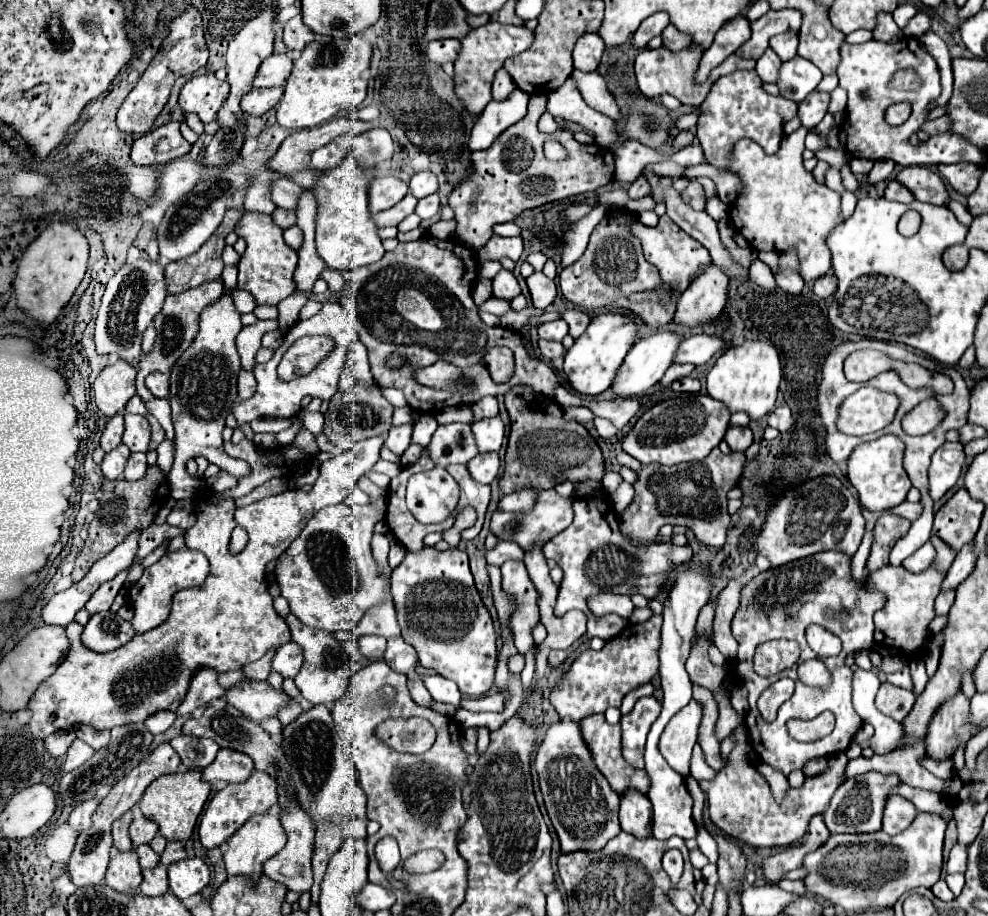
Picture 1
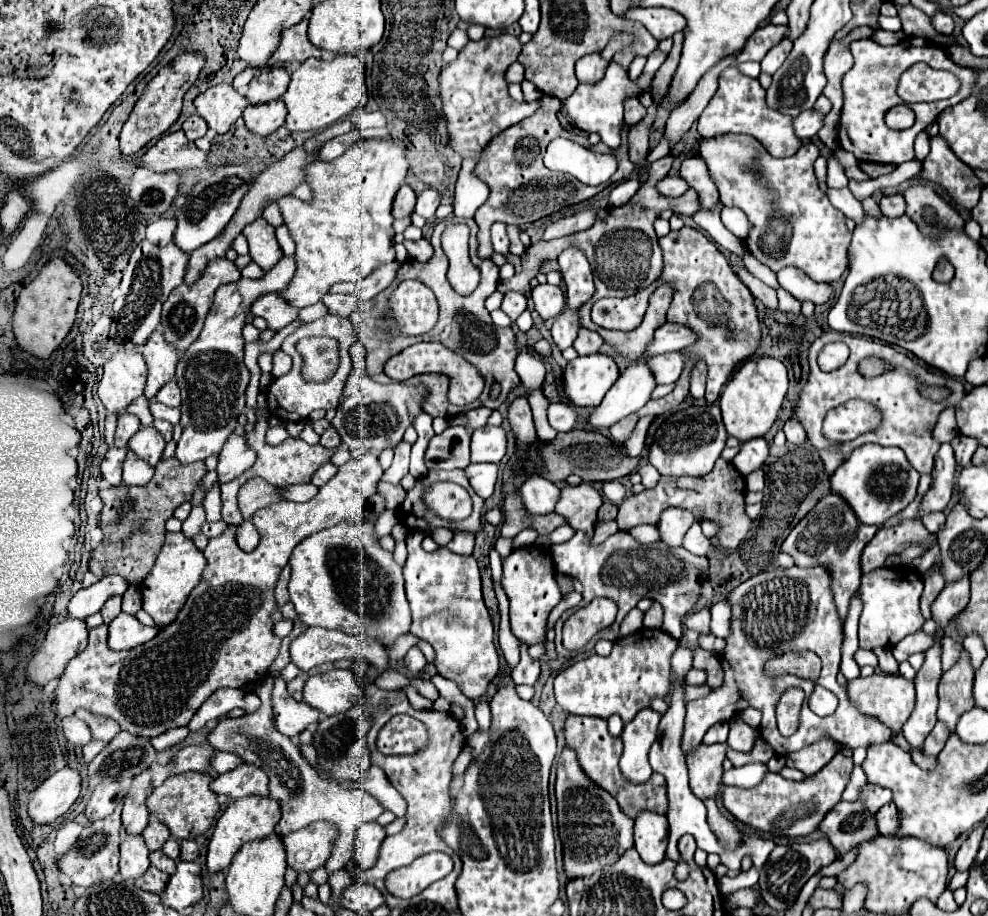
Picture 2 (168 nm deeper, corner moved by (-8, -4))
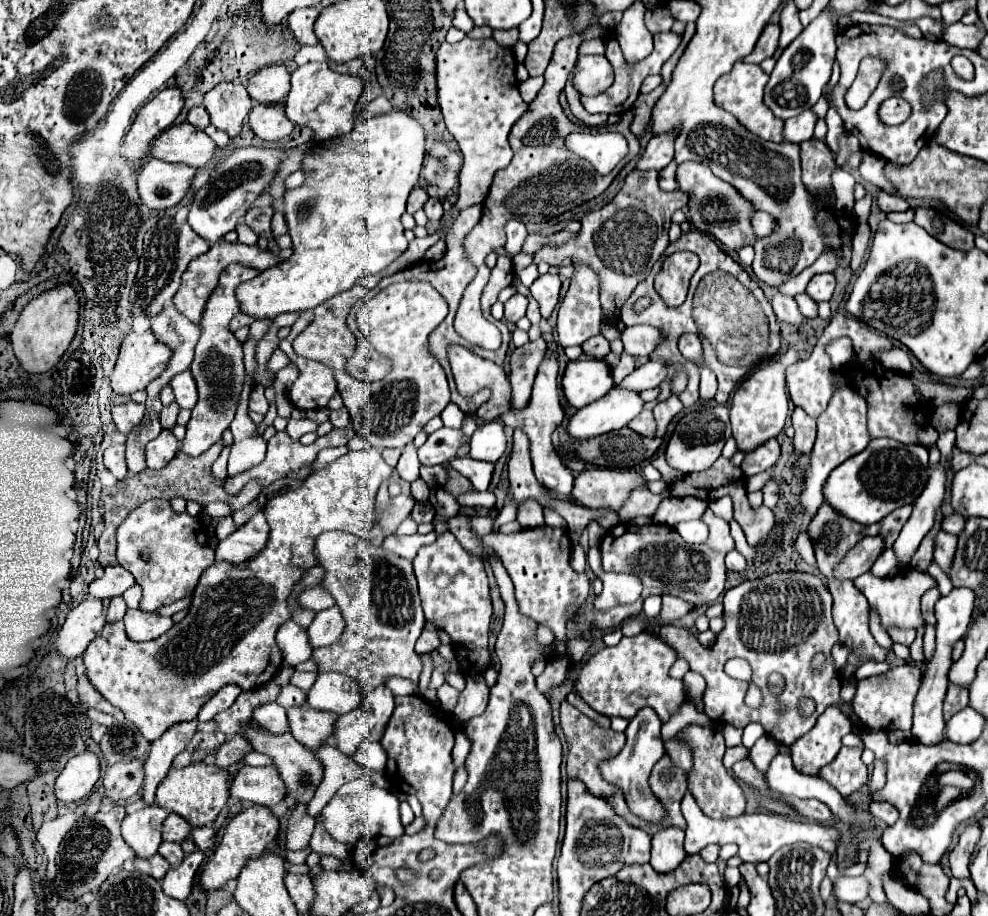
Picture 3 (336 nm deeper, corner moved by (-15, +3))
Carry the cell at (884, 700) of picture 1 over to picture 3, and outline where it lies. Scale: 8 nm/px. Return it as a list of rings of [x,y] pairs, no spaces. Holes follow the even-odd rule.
[[[916,665],[892,667],[890,671],[886,671],[882,675],[860,679],[856,695],[852,699],[854,713],[870,729],[910,731],[910,727],[912,727],[912,703],[914,703],[916,691],[920,687],[920,679],[922,679],[922,671]]]

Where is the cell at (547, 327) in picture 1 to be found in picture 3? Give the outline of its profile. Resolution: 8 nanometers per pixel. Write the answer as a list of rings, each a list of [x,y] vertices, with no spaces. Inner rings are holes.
[[[572,263],[574,265],[574,275],[570,281],[570,289],[564,297],[564,301],[560,303],[558,309],[558,341],[562,347],[570,347],[570,345],[582,345],[586,339],[590,339],[592,335],[600,333],[600,319],[602,319],[602,307],[600,307],[600,279],[598,275],[592,271],[592,267],[588,263]]]

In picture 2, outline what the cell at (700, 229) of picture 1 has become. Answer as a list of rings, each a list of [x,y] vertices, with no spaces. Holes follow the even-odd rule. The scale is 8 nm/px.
[[[733,262],[733,270],[735,270],[735,274],[741,278],[741,282],[751,290],[751,294],[753,294],[763,306],[767,306],[769,310],[777,310],[777,294],[775,294],[773,288],[769,288],[769,286],[763,284],[761,280],[757,280],[749,270],[745,270],[743,266],[739,266],[739,264],[735,264],[735,262]]]

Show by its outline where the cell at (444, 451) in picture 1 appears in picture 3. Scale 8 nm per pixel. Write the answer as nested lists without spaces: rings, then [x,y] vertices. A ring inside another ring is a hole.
[[[440,427],[428,435],[426,443],[418,449],[418,459],[422,465],[442,465],[458,457],[458,449],[468,443],[462,429]]]

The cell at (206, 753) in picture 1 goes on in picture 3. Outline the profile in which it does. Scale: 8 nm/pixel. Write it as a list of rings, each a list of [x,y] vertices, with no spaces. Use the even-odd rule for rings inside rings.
[[[250,751],[250,753],[246,753],[246,755],[244,755],[242,763],[244,763],[244,765],[270,765],[270,763],[272,763],[272,759],[268,759],[268,757],[266,757],[266,755],[262,755],[262,753]]]

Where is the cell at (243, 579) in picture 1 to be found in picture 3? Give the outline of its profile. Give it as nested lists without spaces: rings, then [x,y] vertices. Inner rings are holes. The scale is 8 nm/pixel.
[[[368,447],[364,451],[350,451],[348,455],[332,463],[328,469],[308,475],[308,479],[300,489],[268,499],[262,511],[270,527],[282,527],[282,529],[270,529],[270,535],[282,535],[268,539],[266,547],[278,543],[274,551],[258,553],[242,563],[214,561],[202,573],[192,597],[190,611],[184,617],[184,621],[176,623],[168,633],[160,635],[154,641],[144,641],[144,643],[130,641],[124,633],[122,621],[106,623],[104,631],[88,645],[84,653],[84,667],[86,667],[84,675],[88,677],[88,681],[96,687],[96,691],[104,699],[108,699],[114,707],[118,707],[148,741],[156,741],[174,723],[196,719],[198,709],[224,685],[234,683],[244,691],[248,691],[272,681],[274,673],[282,665],[282,653],[274,641],[274,635],[276,629],[290,619],[286,597],[290,595],[292,585],[300,579],[304,569],[316,565],[316,557],[312,557],[312,543],[316,535],[332,529],[344,529],[364,537],[374,527],[374,499],[378,487],[382,485],[382,481],[392,477],[392,471],[394,469],[384,463],[380,451],[374,447]]]

